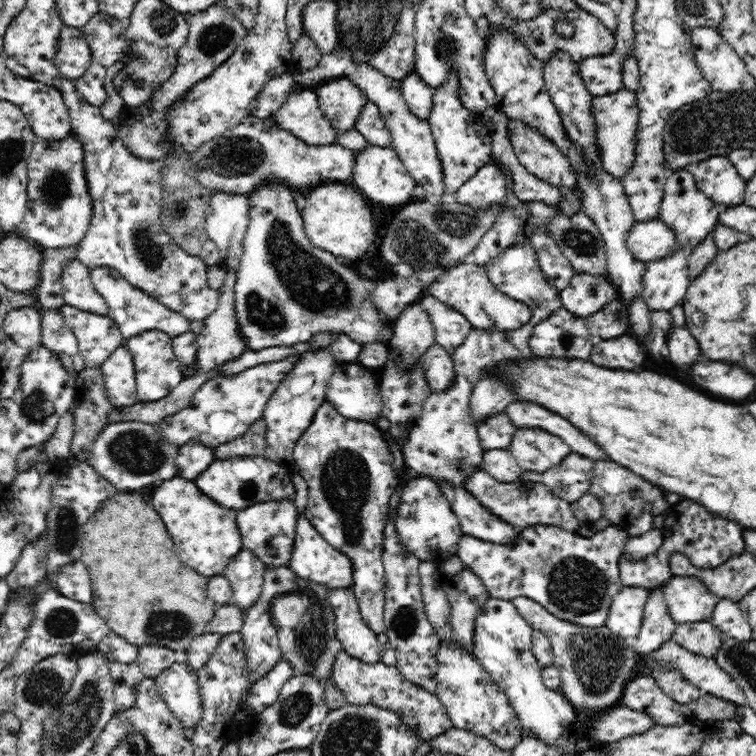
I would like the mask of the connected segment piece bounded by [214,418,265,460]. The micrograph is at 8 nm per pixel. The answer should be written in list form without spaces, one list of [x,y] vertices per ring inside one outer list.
[[[262,418],[255,420],[240,437],[220,444],[214,448],[218,459],[231,459],[235,456],[262,455],[265,452],[265,422]]]

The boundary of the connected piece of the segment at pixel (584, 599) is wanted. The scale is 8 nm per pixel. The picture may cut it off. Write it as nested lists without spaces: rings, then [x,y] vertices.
[[[535,525],[517,530],[519,538],[514,545],[492,545],[484,540],[463,535],[458,542],[457,556],[466,569],[482,580],[492,598],[512,600],[517,596],[524,596],[536,600],[562,620],[582,627],[604,626],[612,599],[623,588],[618,560],[623,556],[627,539],[630,537],[626,528],[611,525],[604,531],[597,531],[590,538],[582,538],[553,525]]]

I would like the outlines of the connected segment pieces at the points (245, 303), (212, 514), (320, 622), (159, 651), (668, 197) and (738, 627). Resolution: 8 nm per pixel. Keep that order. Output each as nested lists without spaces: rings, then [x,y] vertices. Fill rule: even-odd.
[[[264,183],[248,196],[249,225],[243,240],[243,253],[234,284],[238,331],[246,337],[248,349],[260,350],[302,344],[323,332],[348,335],[361,345],[369,342],[388,344],[392,336],[391,325],[383,320],[378,309],[374,307],[369,295],[371,285],[358,276],[354,268],[338,263],[332,253],[310,242],[292,192],[292,187],[284,183]]]
[[[176,476],[172,480],[160,482],[152,494],[152,504],[170,530],[170,536],[176,544],[174,553],[184,565],[192,567],[198,574],[208,578],[223,575],[230,560],[243,550],[237,511],[217,504],[194,481],[186,482],[186,479]]]
[[[302,581],[303,587],[299,592],[288,592],[288,594],[278,594],[272,600],[272,625],[276,626],[277,638],[282,650],[282,658],[289,662],[293,668],[294,676],[313,676],[323,685],[332,676],[332,664],[336,656],[343,650],[341,643],[337,640],[335,615],[327,601],[328,587],[315,584],[311,581]]]
[[[144,645],[138,647],[136,663],[140,671],[144,673],[144,678],[156,678],[166,668],[174,662],[185,662],[185,652],[171,650],[164,646]]]
[[[683,169],[672,172],[671,176],[666,179],[657,219],[667,224],[682,248],[689,251],[696,248],[706,236],[711,236],[717,227],[716,224],[720,223],[721,209],[723,208],[717,206],[711,198],[701,192],[692,174]]]
[[[719,599],[714,606],[711,621],[724,636],[738,641],[752,641],[752,631],[738,603],[730,599]]]

